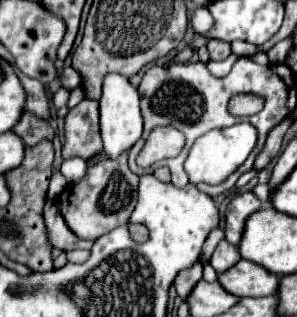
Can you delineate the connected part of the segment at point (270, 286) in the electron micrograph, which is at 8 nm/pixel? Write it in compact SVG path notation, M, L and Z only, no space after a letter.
M240 259L232 269L228 269L228 273L220 273L218 281L228 293L234 293L238 297L276 295L280 285L278 275L248 259Z

